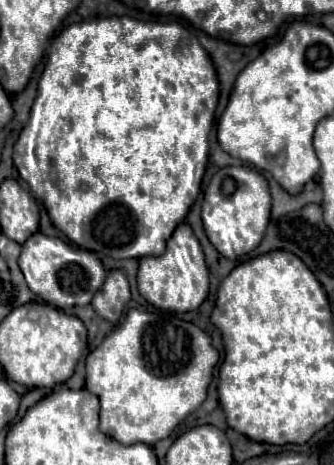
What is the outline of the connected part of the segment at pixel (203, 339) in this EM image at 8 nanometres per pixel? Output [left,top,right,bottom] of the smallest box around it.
[86,309,220,445]

